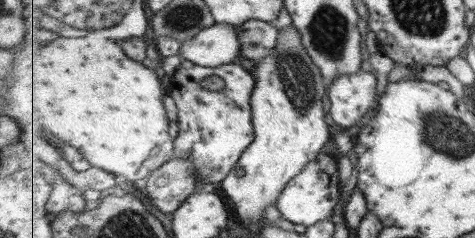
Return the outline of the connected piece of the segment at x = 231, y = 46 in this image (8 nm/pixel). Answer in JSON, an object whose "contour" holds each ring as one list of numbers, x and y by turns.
{"contour":[[216,24,214,26,201,30,192,40,186,41,180,51,181,60,188,60,199,64,216,68,223,64,236,63,236,58,242,55,242,45,238,38,234,24]]}

